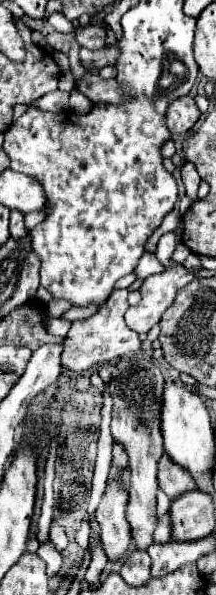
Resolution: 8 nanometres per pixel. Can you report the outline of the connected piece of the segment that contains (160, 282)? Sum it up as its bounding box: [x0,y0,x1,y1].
[125,233,199,335]

